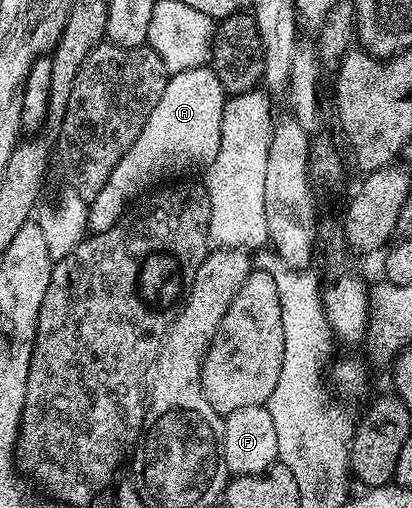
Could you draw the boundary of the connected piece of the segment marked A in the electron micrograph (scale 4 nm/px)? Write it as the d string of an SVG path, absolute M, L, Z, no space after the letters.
M210 66L174 72L167 80L165 93L161 93L161 101L157 101L149 121L145 121L145 129L141 129L137 141L133 141L129 153L117 161L117 169L109 173L109 181L101 185L101 193L90 200L88 232L100 235L115 226L129 204L150 192L158 179L167 179L174 171L208 167L217 157L217 149L221 145L224 102L223 86Z

